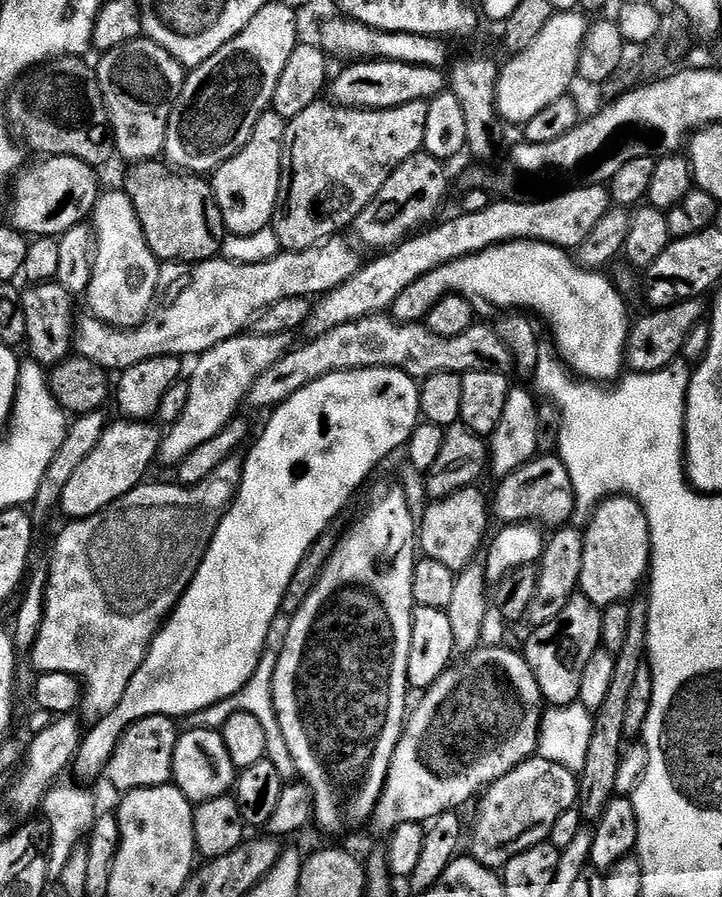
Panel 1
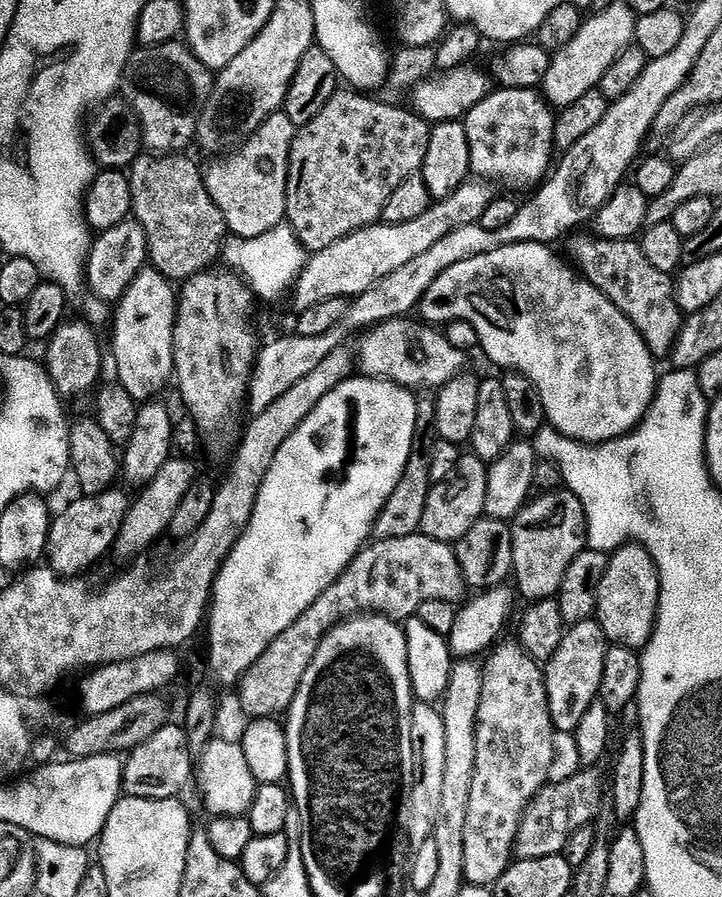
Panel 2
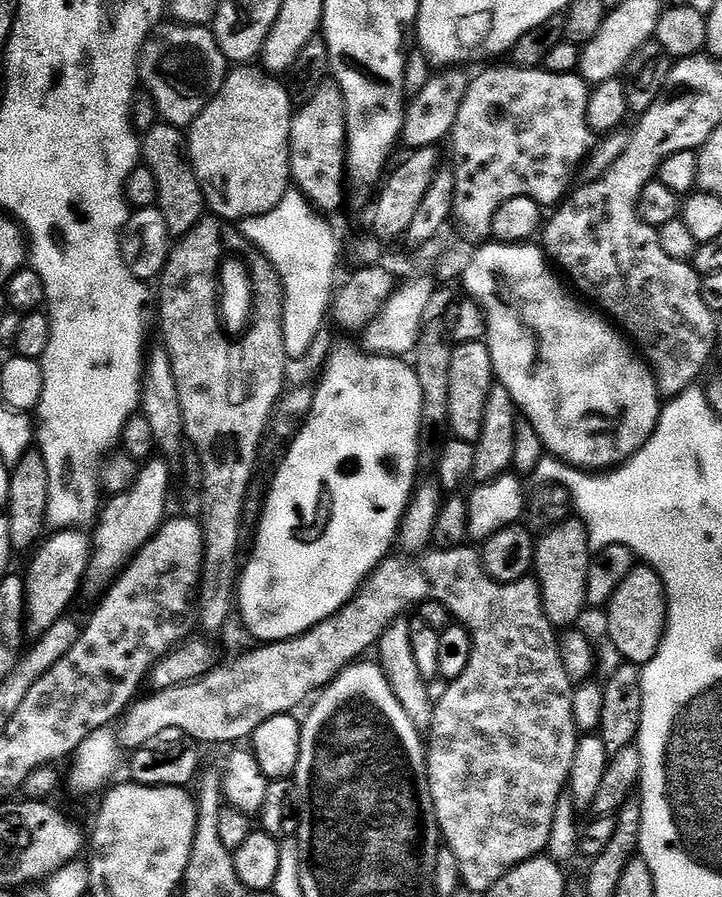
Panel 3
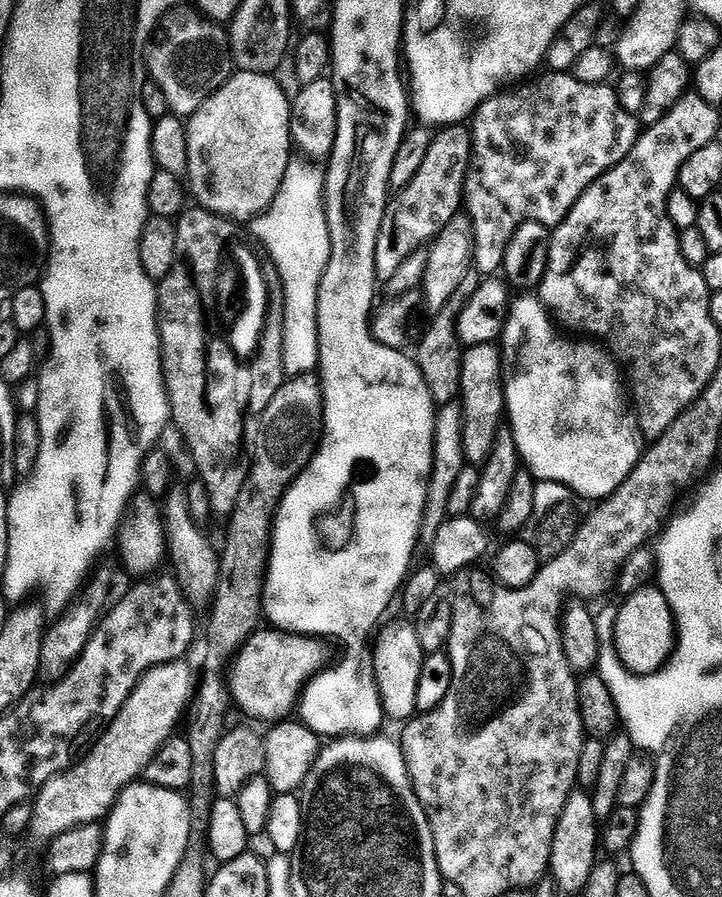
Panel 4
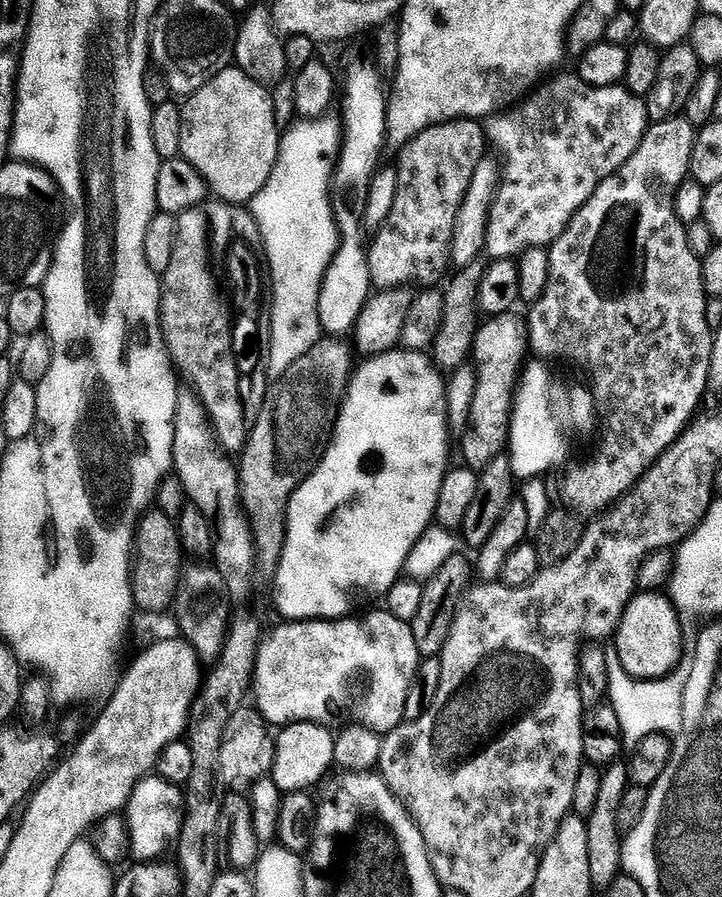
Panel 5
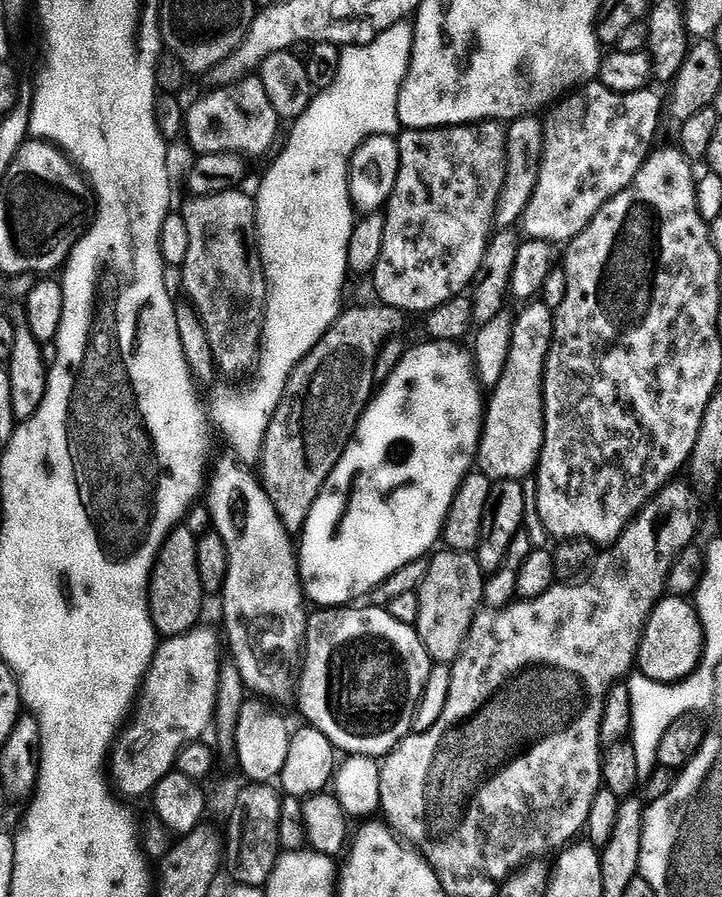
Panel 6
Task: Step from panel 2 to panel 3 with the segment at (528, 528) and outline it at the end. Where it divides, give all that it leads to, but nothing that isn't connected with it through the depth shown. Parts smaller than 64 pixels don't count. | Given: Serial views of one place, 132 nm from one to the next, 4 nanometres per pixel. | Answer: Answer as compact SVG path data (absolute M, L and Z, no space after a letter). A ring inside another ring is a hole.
M579 518L563 520L543 533L535 541L535 545L534 579L548 623L551 627L560 627L560 630L573 627L573 623L586 608L584 594L588 563L591 562L594 552L588 545L588 527Z

